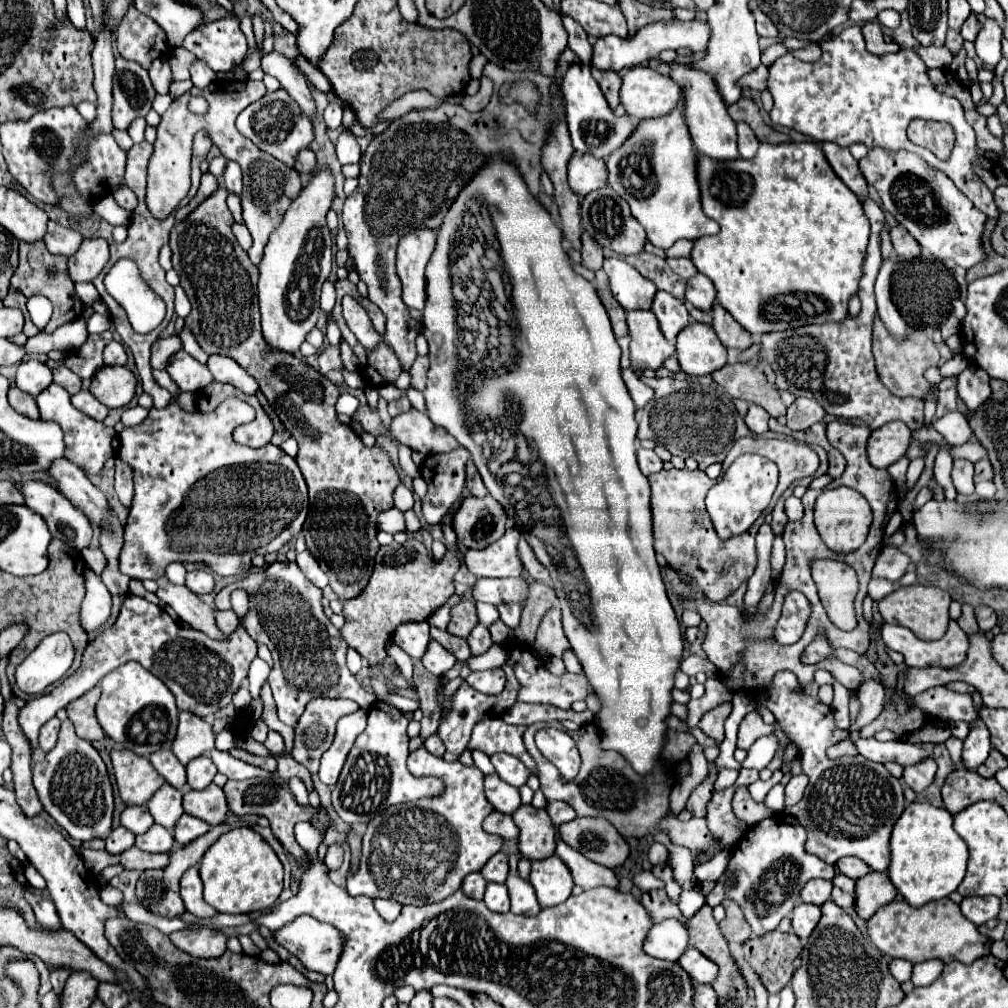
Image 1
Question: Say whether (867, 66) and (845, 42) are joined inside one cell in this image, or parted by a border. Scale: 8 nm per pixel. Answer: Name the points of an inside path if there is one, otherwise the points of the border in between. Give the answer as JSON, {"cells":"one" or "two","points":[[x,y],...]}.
{"cells":"one","points":[[845,52]]}

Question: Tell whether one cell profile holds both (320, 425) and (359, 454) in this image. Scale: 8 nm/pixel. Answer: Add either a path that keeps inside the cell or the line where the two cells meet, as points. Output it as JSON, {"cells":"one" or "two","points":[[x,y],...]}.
{"cells":"one","points":[[342,440]]}

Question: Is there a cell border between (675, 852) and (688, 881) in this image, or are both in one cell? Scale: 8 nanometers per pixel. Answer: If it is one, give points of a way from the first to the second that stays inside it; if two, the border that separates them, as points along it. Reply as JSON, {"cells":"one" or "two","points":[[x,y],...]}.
{"cells":"one","points":[[683,867]]}

